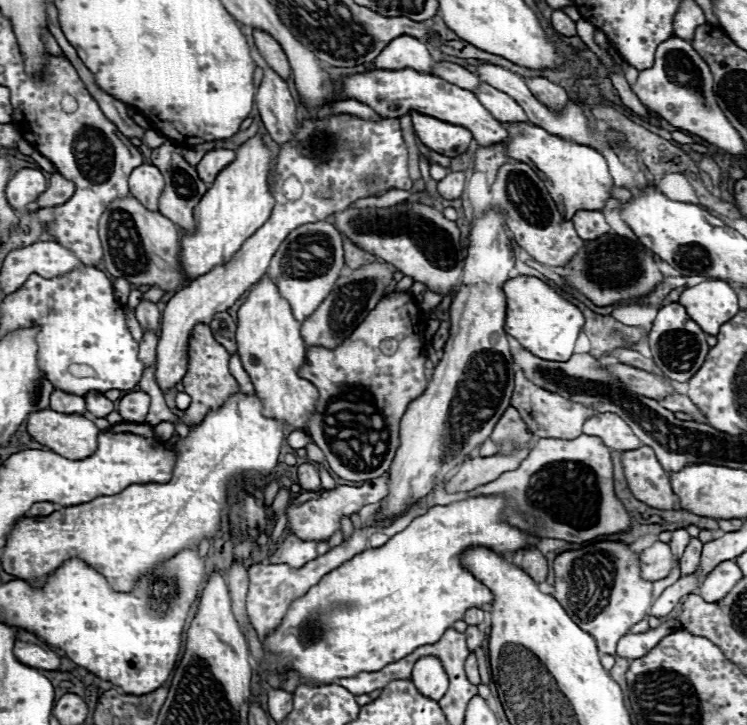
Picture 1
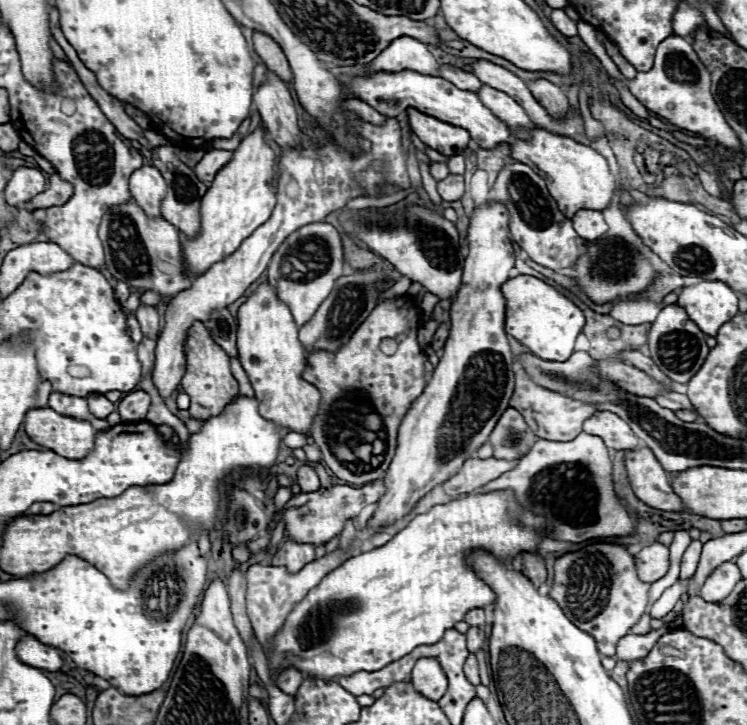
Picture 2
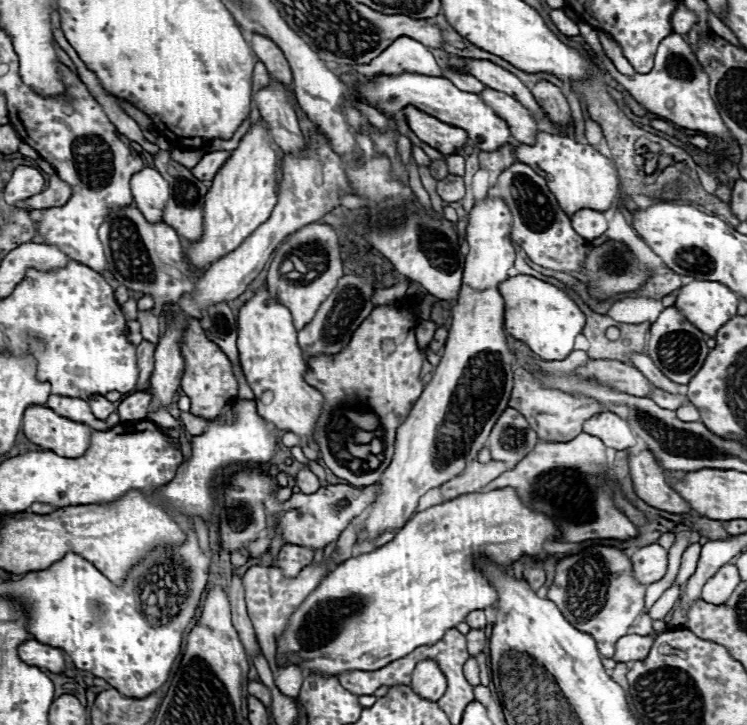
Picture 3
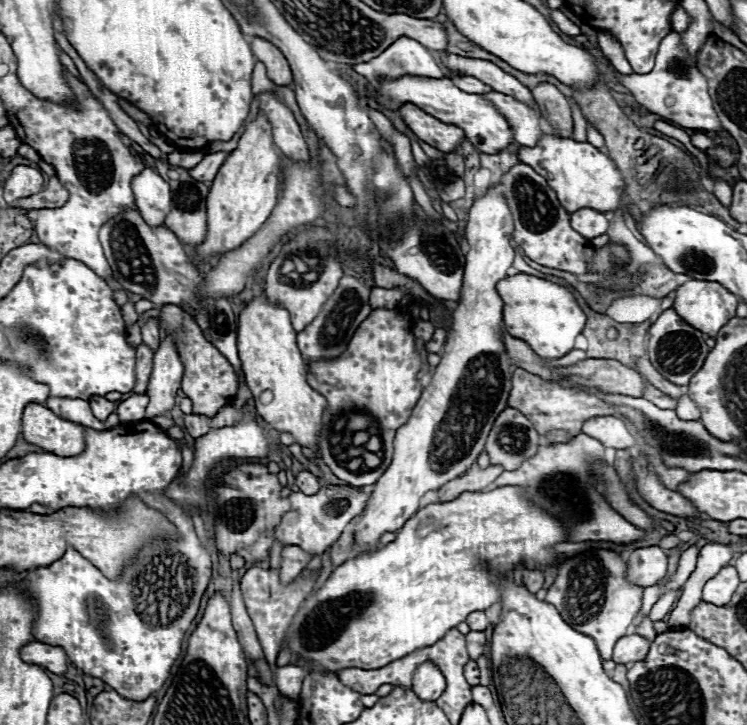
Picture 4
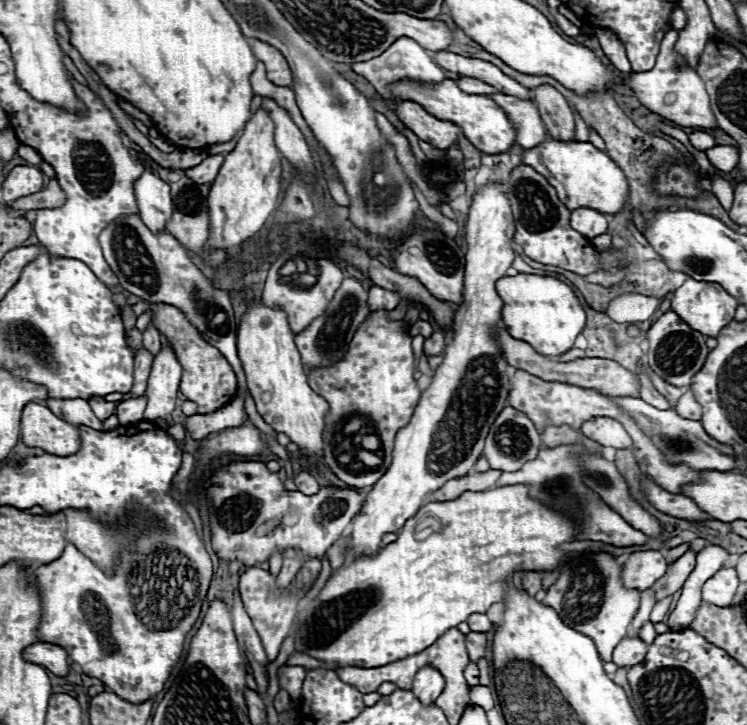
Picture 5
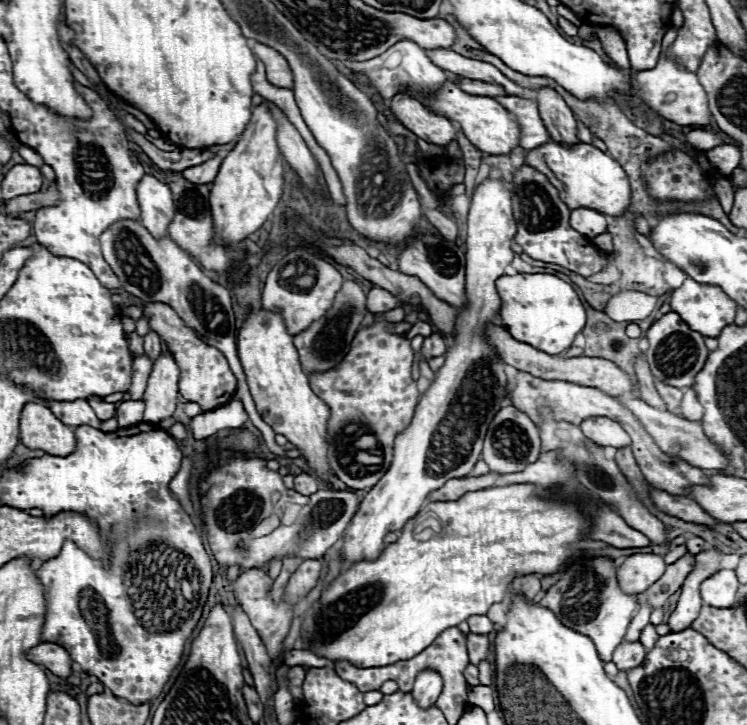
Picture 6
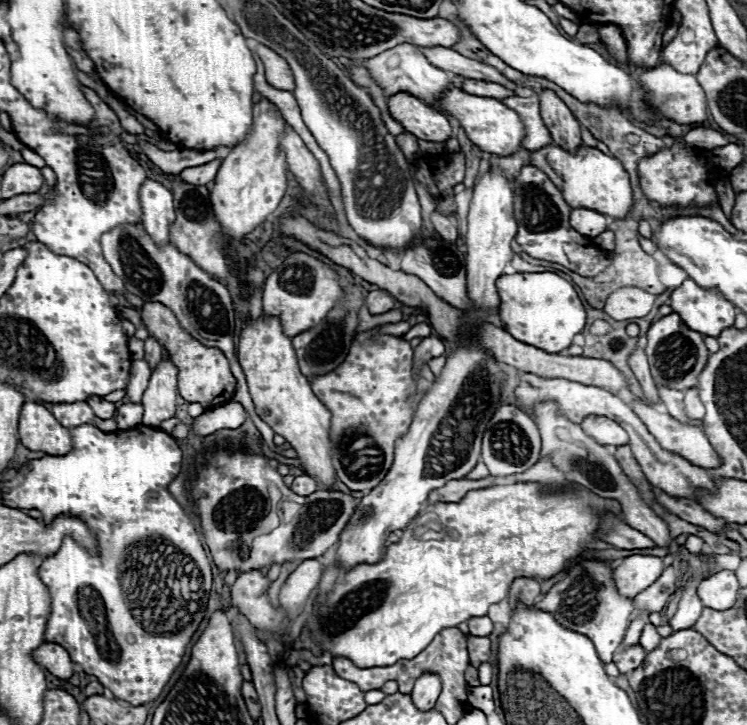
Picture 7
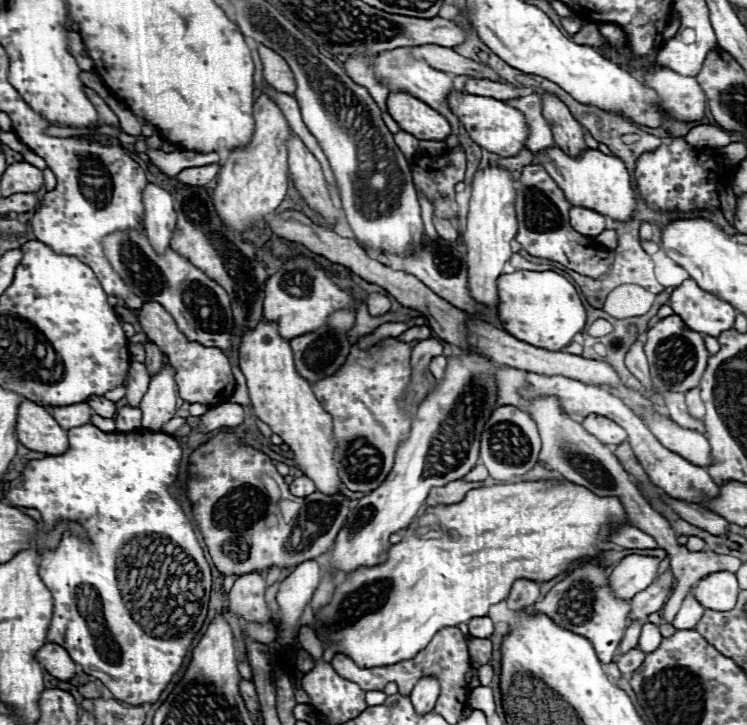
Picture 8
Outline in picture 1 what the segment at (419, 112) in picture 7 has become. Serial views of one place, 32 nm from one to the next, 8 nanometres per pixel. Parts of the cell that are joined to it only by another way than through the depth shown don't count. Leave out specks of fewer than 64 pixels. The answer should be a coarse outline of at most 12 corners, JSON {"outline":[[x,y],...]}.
{"outline":[[412,112],[416,136],[434,152],[456,158],[472,132]]}

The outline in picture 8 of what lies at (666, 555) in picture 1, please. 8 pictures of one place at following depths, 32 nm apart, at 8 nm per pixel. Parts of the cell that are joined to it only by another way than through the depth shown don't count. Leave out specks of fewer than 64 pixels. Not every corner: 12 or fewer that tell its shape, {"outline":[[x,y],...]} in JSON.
{"outline":[[626,556],[610,574],[612,592],[630,600],[658,576],[658,558]]}

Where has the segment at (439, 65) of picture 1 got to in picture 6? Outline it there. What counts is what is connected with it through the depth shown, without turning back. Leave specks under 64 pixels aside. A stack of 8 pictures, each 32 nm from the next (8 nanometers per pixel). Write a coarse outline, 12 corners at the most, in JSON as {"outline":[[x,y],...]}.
{"outline":[[462,78],[460,88],[476,96],[504,96],[504,88]]}

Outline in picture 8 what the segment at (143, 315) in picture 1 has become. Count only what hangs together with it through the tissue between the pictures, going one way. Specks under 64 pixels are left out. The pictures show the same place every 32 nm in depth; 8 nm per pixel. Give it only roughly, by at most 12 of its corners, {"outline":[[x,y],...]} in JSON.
{"outline":[[152,340],[146,342],[146,368],[150,376],[160,370],[164,354]]}

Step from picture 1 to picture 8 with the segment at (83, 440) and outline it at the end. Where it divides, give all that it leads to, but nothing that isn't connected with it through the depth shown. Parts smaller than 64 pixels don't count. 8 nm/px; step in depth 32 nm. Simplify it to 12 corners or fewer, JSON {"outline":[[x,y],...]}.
{"outline":[[40,404],[18,410],[20,444],[50,456],[70,448],[68,434]]}

